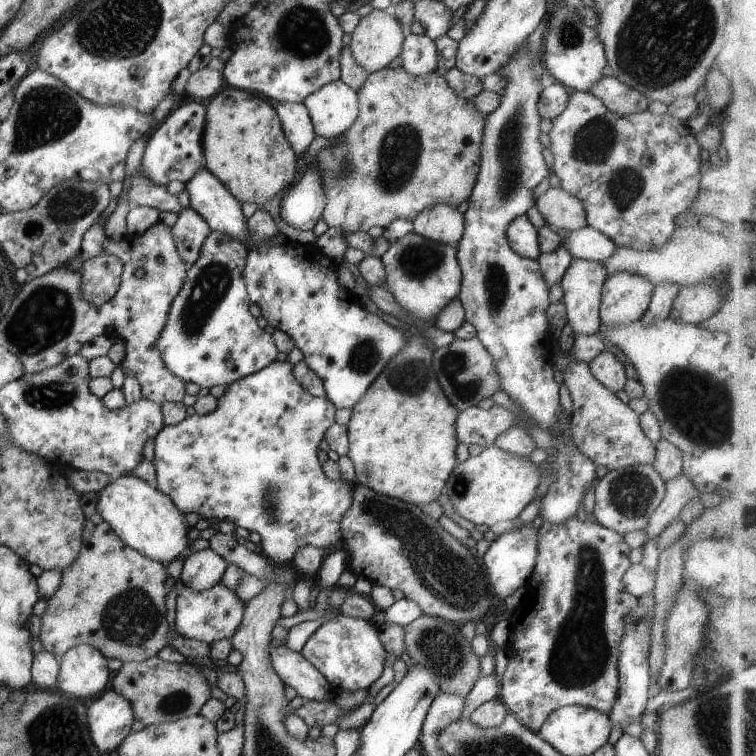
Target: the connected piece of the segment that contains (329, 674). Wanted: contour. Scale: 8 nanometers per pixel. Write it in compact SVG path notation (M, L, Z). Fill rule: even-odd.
M342 613L333 616L331 620L323 622L303 644L300 653L322 675L336 694L341 692L354 692L368 689L381 674L386 652L379 640L382 627L379 627L373 619L365 620L358 617L344 616Z

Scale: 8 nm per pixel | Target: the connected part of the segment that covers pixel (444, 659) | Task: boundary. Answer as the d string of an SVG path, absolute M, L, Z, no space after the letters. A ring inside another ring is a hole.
M419 615L403 626L405 650L419 668L427 668L437 676L439 691L466 696L479 676L479 658L473 653L469 638L465 638L452 622L439 617Z

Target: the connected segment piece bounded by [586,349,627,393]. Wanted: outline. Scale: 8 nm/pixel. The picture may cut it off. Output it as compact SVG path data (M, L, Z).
M604 349L593 360L586 363L593 378L603 384L607 390L615 393L624 388L624 384L627 382L624 366L608 350Z

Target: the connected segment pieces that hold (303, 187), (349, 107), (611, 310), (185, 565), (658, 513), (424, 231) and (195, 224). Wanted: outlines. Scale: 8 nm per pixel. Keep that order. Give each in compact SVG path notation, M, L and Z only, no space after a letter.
M308 164L299 182L282 196L279 202L279 218L296 230L311 230L321 218L323 207L325 206L325 193L321 186L321 174L315 166Z
M337 79L321 86L303 99L316 136L339 137L353 124L359 110L356 90Z
M615 272L607 277L599 292L599 322L605 328L635 322L647 310L654 287L627 272Z
M205 548L189 554L182 560L180 580L189 590L203 592L219 583L227 565L219 554Z
M679 472L675 478L669 478L664 487L665 492L661 502L649 516L647 526L643 528L644 543L655 538L673 518L676 518L686 502L699 496L695 486L689 482L689 478L683 476L683 472Z
M435 203L423 208L411 221L412 231L427 240L444 245L454 245L463 236L465 220L453 206Z
M187 206L177 215L170 231L179 258L186 267L190 267L198 257L201 243L210 232L207 222L193 208Z

